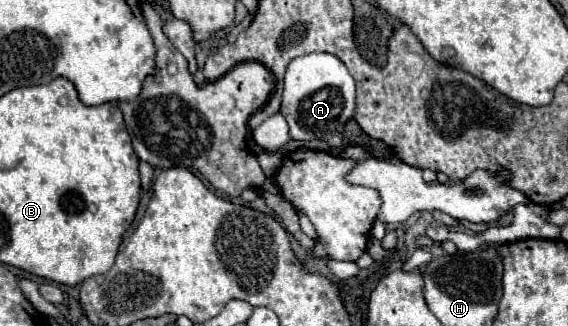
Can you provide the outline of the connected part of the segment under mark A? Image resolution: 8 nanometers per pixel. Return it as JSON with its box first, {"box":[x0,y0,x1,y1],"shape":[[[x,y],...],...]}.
{"box":[280,54,356,142],"shape":[[[306,54],[294,58],[284,76],[284,96],[280,112],[290,126],[290,138],[312,142],[334,134],[354,116],[356,84],[346,66],[334,54]]]}

